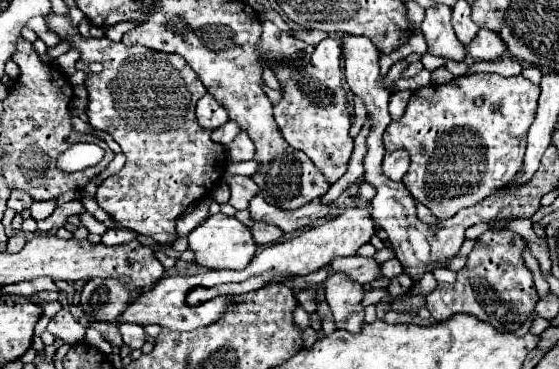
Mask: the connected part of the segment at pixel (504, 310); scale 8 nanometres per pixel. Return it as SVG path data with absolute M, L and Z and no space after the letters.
M510 229L502 231L486 231L472 253L468 255L468 263L462 271L458 271L458 279L454 285L440 283L428 295L428 311L434 319L450 319L456 313L474 315L480 321L494 325L498 331L514 331L522 323L526 323L534 311L538 301L538 293L532 281L532 271L526 267L522 259L524 239Z

